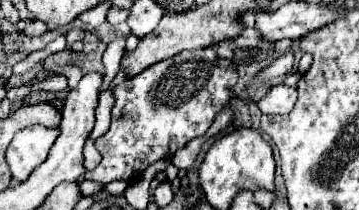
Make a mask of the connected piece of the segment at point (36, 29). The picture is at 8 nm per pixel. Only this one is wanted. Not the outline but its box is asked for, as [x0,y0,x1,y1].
[17,21,47,37]

